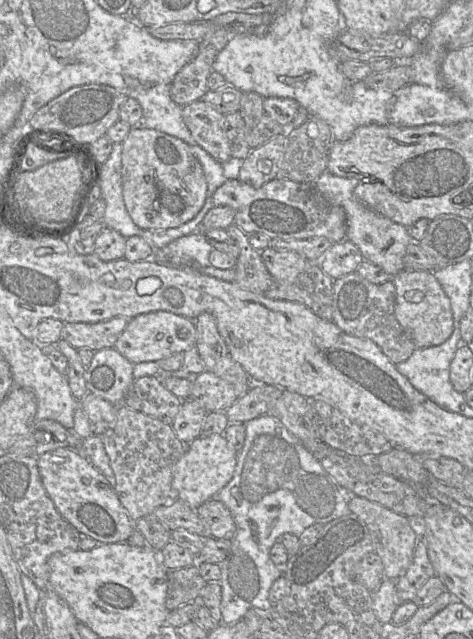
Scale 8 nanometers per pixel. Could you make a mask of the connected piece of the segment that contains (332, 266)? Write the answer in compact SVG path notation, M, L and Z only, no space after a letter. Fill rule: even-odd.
M345 239L334 243L318 261L320 268L333 280L353 273L364 260L359 248Z

